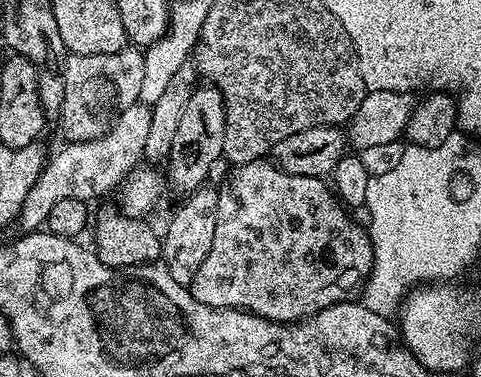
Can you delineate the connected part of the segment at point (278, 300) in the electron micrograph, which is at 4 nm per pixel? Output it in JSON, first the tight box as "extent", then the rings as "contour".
{"extent":[190,160,373,324],"contour":[[[260,160],[241,164],[230,171],[232,174],[224,180],[223,186],[218,187],[219,203],[217,204],[217,229],[213,231],[213,248],[209,248],[209,256],[205,256],[201,268],[197,268],[197,276],[193,276],[190,284],[191,295],[201,304],[212,306],[218,310],[246,310],[248,314],[256,314],[267,318],[270,322],[286,322],[294,324],[302,322],[304,318],[312,318],[317,312],[329,308],[338,302],[354,299],[362,291],[367,277],[373,268],[373,248],[371,247],[371,235],[363,230],[350,218],[348,207],[339,201],[333,193],[332,187],[322,178],[310,178],[309,176],[293,176],[275,165],[271,160]]]}

